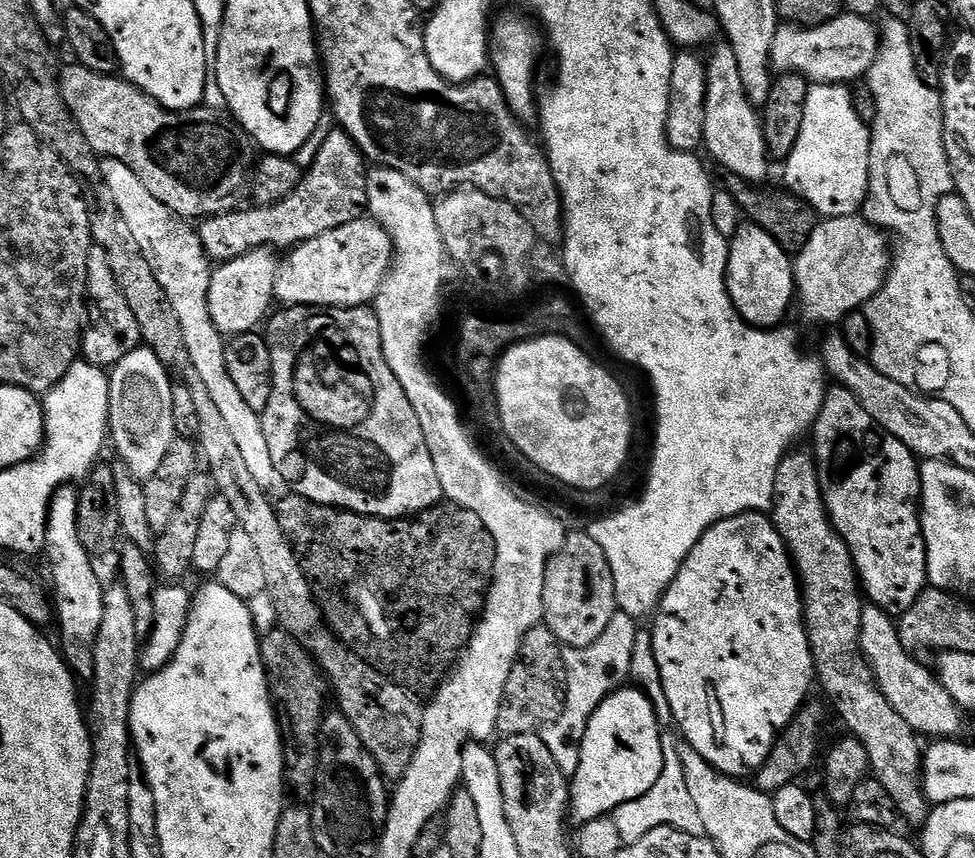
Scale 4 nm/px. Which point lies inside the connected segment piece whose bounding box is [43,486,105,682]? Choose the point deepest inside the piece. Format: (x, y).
(79, 601)

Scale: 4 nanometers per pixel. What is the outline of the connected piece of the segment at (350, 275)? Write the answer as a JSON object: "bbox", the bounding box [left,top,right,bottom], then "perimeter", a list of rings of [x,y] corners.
{"bbox":[275,218,393,308],"perimeter":[[[361,218],[354,222],[346,222],[346,226],[338,226],[334,230],[326,230],[326,234],[318,234],[318,238],[310,238],[304,244],[296,245],[295,248],[285,255],[288,257],[283,257],[280,260],[280,269],[276,279],[275,299],[284,306],[303,306],[305,308],[358,308],[367,305],[369,302],[375,301],[376,292],[380,289],[380,283],[384,281],[386,273],[391,269],[393,255],[392,240],[388,237],[386,230],[381,224],[376,223],[371,218]]]}

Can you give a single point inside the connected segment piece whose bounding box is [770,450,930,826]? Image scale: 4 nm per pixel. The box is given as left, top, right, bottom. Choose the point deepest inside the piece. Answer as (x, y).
(830, 593)

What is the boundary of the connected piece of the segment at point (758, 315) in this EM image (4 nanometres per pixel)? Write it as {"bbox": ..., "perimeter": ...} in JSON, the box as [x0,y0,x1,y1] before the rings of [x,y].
{"bbox":[727,221,795,327],"perimeter":[[[751,221],[741,223],[729,239],[727,276],[728,297],[739,316],[752,327],[779,327],[788,306],[794,302],[795,280],[789,253],[768,231]]]}

